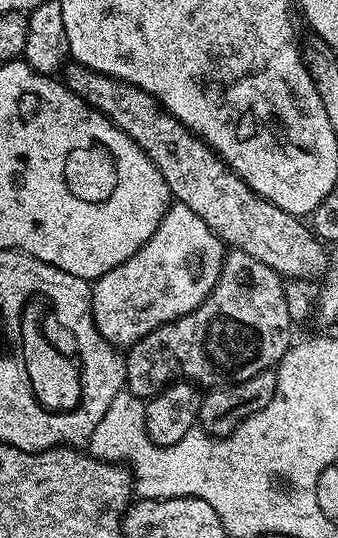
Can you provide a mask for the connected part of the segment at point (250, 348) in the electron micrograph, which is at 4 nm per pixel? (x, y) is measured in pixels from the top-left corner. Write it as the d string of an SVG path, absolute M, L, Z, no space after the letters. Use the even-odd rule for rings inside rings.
M228 250L217 285L197 309L162 323L126 348L126 390L146 401L170 383L186 381L200 389L218 389L272 370L293 342L284 284L279 274L269 265L261 265L257 257Z

